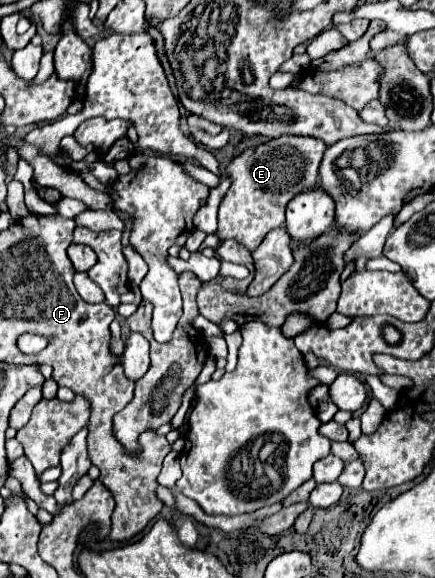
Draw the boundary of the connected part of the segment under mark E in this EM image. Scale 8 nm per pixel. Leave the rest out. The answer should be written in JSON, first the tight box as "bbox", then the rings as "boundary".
{"bbox":[217,137,327,251],"boundary":[[[279,137],[259,147],[247,149],[243,155],[235,157],[227,169],[227,175],[233,179],[233,183],[219,205],[217,237],[237,237],[249,251],[253,251],[271,229],[277,229],[285,223],[285,207],[291,201],[291,197],[295,197],[295,193],[299,193],[301,189],[315,187],[325,149],[327,145],[313,137]]]}

